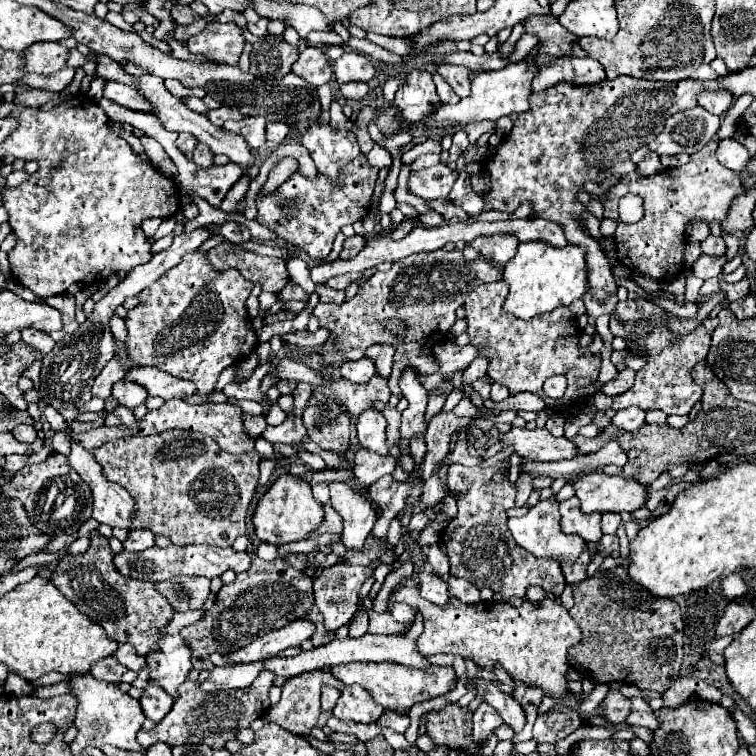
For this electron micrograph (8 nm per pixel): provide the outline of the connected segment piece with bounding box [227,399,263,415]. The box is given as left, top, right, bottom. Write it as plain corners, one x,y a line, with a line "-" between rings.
227,399
229,405
237,405
244,412
250,413
253,415
261,415
263,413
263,406
257,402
250,400
237,400
237,399

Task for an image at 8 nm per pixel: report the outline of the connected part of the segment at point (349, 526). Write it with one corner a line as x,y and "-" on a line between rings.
329,483
331,505
343,519
341,539
347,549
361,549
363,541
371,533
377,511
367,501
365,493
353,489
347,483

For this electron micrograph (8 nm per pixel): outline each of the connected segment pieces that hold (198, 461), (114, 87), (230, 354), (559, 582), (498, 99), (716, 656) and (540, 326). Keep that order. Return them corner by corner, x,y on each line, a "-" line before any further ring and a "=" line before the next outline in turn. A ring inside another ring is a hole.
165,431
149,437
125,437
107,441
93,451
93,457
103,467
103,475
119,483
135,499
135,527
151,529
155,535
165,535
173,545
211,543
217,547
231,547
239,535
245,535
245,513
255,495
259,481
259,453
231,455
225,453
211,437
193,431
=
109,81
105,85
105,97
117,105
123,105
127,109
133,111
143,111
143,113
151,113
151,105
149,101
145,101
145,97
141,97
141,93
137,93
137,89
131,89
123,83
115,83
=
187,253
179,265
175,265
153,285
143,289
139,293
141,303
135,309
129,309
129,315
125,319
129,331
125,343
129,349
129,359
135,365
151,365
179,379
187,379
197,385
199,395
209,395
215,389
219,373
225,367
247,359
249,353
259,345
245,307
245,301
253,287
254,284
247,281
237,269
217,273
203,253
=
451,465
447,471
447,487
457,491
459,515
447,525
443,543
451,559
451,575
471,581
475,587
489,587
493,593
501,593
505,599
525,599
531,585
543,587
551,595
561,595
565,579
557,561
537,559
529,551
521,549
507,529
507,509
515,507
515,487
509,479
495,483
491,477
495,467
473,471
463,465
=
525,61
509,63
499,71
483,71
479,73
471,83
471,97
461,99
457,105
439,105
439,109
425,119
427,127
453,127
453,125
467,125
471,121
497,121
499,117
511,115
511,113
523,113
529,111
529,97
533,93
531,81
539,73
537,67
527,65
=
723,637
723,639
715,639
711,645
709,645
709,659
713,661
713,665
723,665
723,649
731,643
733,637
=
495,281
487,285
479,285
465,301
467,311
467,335
469,343
477,345
481,349
481,357
489,359
487,375
495,381
505,385
511,395
519,391
531,391
539,395
547,409
557,411
565,417
569,409
579,409
579,403
573,403
577,397
577,389
587,387
597,381
599,367
601,367
601,355
593,355
591,351
585,351
579,347
579,335
583,333
577,325
577,317
571,313
569,307
557,307
547,315
533,317
529,321
511,317
503,311
503,301
507,297
509,285
505,281
-
561,329
575,329
575,335
565,337
-
551,375
565,375
569,381
569,387
561,399
549,399
543,393
543,381

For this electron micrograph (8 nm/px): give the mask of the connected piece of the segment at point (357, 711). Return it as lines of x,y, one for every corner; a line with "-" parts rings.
359,685
343,687
337,705
333,707
333,715
337,719
351,719
359,723
375,723
385,709
373,701
369,691
361,689

